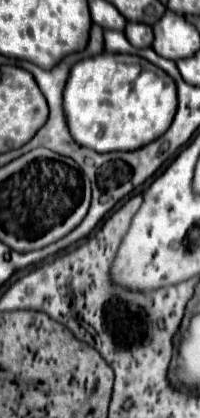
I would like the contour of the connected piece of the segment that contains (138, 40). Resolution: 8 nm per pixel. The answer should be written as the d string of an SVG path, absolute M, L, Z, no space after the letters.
M126 23L126 29L124 29L124 35L126 39L138 47L138 49L144 49L144 47L150 47L152 45L152 27L146 27L144 23Z

